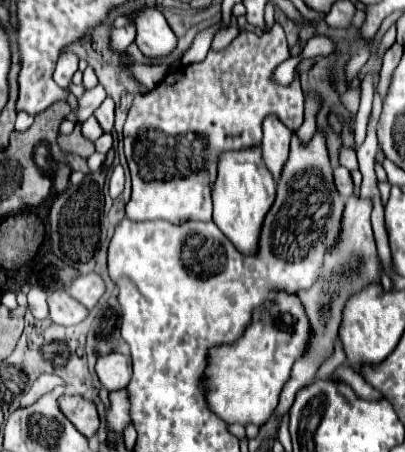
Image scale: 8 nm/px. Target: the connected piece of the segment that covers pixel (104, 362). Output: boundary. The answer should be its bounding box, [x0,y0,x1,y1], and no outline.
[96,353,132,391]

